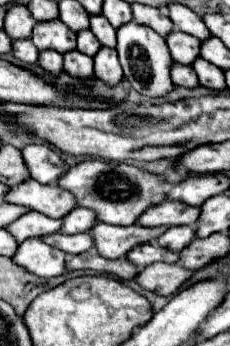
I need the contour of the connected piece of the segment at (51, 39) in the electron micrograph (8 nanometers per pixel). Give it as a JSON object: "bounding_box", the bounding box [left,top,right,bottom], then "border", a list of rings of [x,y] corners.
{"bounding_box":[32,20,76,54],"border":[[[46,20],[46,22],[36,22],[32,30],[32,42],[38,50],[52,48],[60,54],[76,48],[76,34],[60,20]]]}

